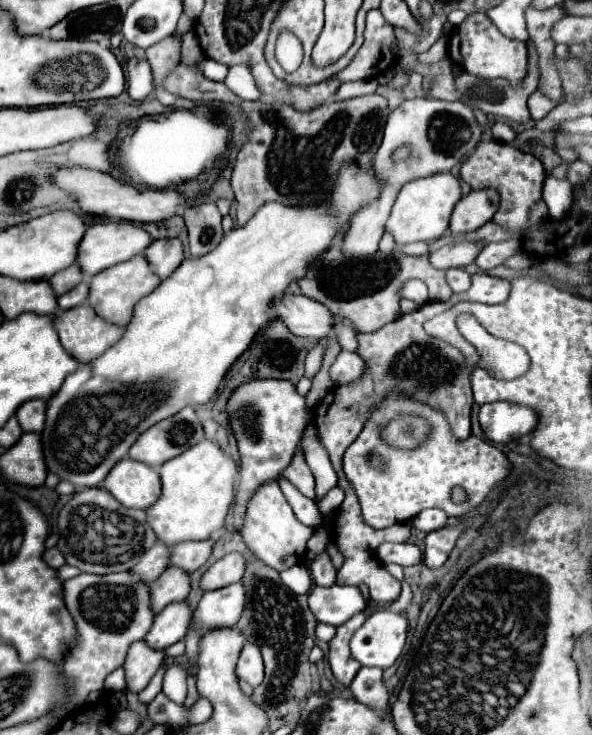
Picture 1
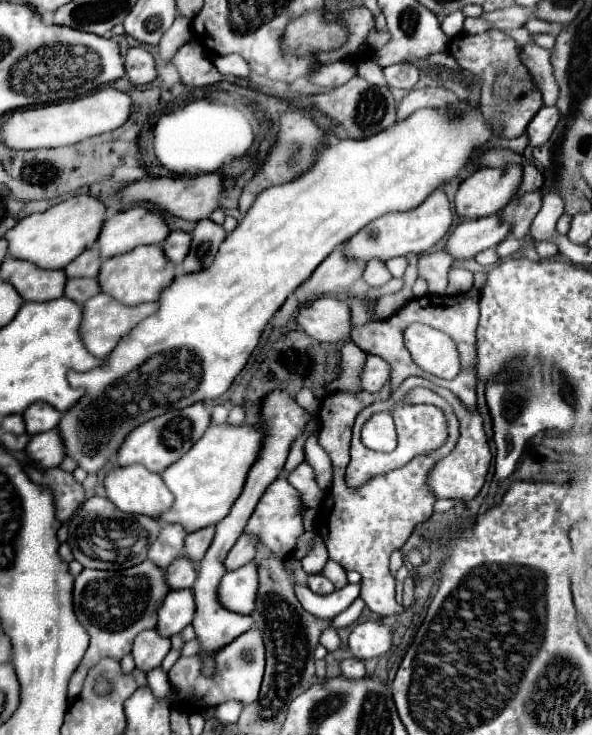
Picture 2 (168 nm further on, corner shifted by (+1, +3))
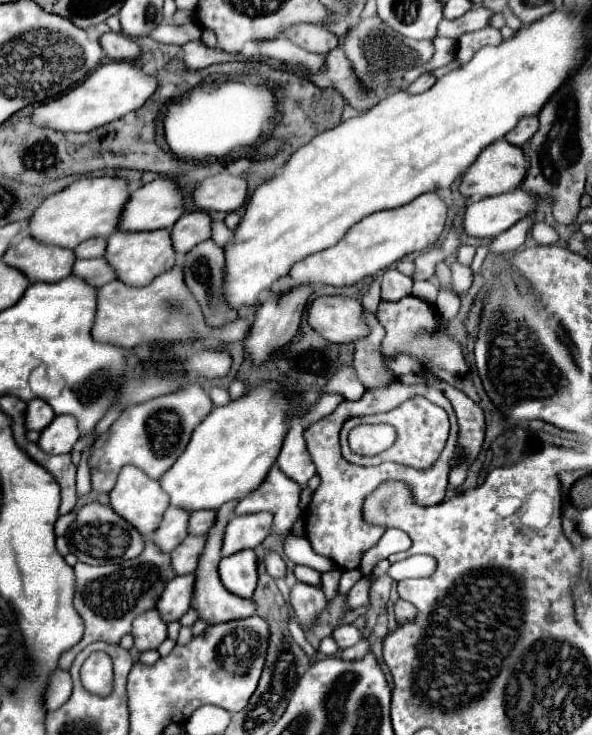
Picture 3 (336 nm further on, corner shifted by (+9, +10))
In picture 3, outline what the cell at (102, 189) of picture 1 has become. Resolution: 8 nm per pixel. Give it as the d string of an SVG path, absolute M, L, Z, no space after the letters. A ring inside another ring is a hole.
M229 170L213 174L195 186L195 204L199 210L235 212L247 200L247 182Z

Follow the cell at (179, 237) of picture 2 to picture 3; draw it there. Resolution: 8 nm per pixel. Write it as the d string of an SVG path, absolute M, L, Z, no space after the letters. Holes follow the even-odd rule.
M203 210L183 214L173 226L173 248L179 254L187 254L197 244L211 238L211 216Z

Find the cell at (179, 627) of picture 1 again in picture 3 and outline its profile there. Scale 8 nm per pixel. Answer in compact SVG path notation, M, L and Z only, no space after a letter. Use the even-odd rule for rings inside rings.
M195 574L175 576L167 584L167 588L157 604L157 610L163 614L165 622L179 620L191 608L193 590L195 590Z

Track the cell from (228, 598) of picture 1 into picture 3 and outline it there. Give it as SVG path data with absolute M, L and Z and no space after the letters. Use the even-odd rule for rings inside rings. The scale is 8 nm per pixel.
M253 550L235 552L233 556L221 558L219 576L223 586L243 598L251 598L257 586L257 556Z

